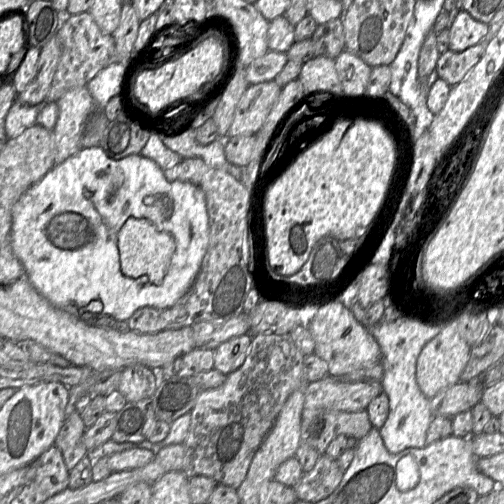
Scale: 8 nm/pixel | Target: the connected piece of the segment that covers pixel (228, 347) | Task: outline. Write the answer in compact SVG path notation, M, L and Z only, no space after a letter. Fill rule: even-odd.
M252 335L233 337L214 349L214 368L228 375L243 365L250 347Z

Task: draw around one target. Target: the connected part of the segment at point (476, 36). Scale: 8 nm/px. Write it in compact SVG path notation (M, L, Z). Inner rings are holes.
M459 10L449 35L449 50L462 52L477 44L488 32L488 24L475 20L465 10Z

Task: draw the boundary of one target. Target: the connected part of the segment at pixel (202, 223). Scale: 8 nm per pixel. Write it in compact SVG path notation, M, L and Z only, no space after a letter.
M96 146L82 148L61 164L55 165L22 194L12 208L10 244L32 286L56 308L66 311L80 320L110 316L117 321L128 321L133 313L142 307L170 308L189 291L200 272L208 249L209 234L206 197L200 187L190 182L168 181L164 176L164 170L152 159L133 154L121 160L114 160L107 155L102 147Z

